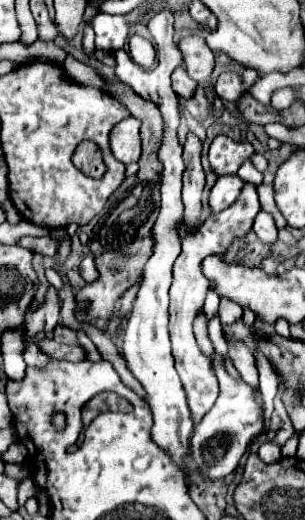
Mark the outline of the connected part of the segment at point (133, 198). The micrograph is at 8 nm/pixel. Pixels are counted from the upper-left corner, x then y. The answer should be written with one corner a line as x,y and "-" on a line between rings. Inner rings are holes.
106,82
106,92
108,96
114,96
116,100
120,100
122,104
126,104
126,108
130,110
130,114
134,118
142,120
142,128
140,128
140,138
142,138
142,154
138,160
138,180
140,186
130,188
126,194
122,194
120,202
124,202
124,222
120,222
120,210
116,210
116,198
106,206
106,216
104,222
96,222
92,228
92,240
90,240
90,250
94,254
96,260
96,268
98,268
98,280
94,280
90,286
84,286
78,296
76,296
76,320
80,322
88,322
98,326
100,330
106,330
108,322
112,320
114,314
114,306
116,302
122,298
122,294
136,286
140,282
142,276
142,268
148,260
148,254
152,254
152,234
150,228
156,220
156,212
160,206
160,160
156,156
158,146
160,146
160,136
162,136
162,122
160,122
160,110
156,108
156,104
142,100
140,96
136,96
136,92
126,86
126,84
112,84

